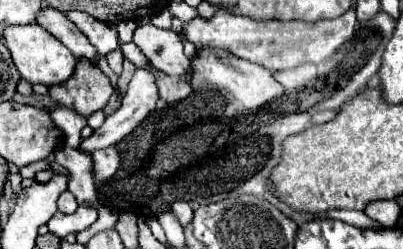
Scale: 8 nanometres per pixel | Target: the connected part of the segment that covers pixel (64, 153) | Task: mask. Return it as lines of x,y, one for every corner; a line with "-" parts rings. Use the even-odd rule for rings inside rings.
62,145
56,153
56,163
72,173
68,181
68,191
74,193
78,203
94,203
98,207
96,185
92,179
92,159
76,149
70,149
68,145

